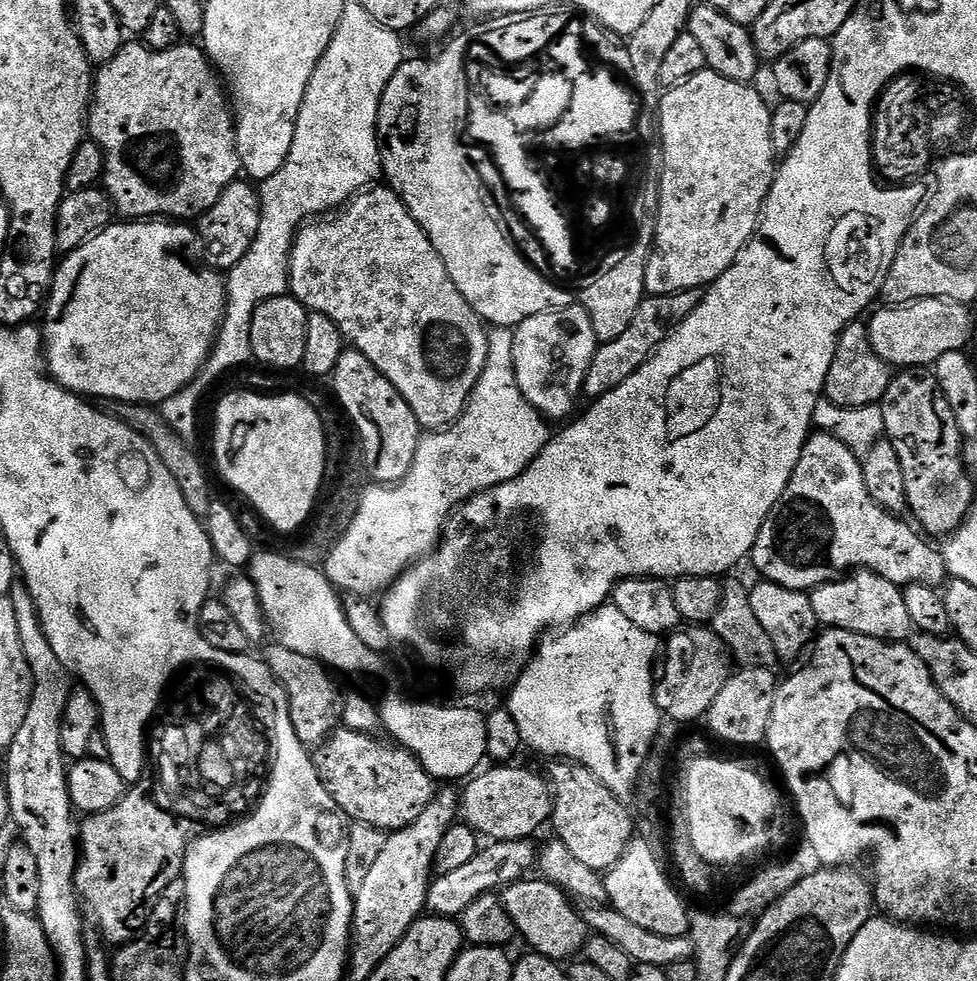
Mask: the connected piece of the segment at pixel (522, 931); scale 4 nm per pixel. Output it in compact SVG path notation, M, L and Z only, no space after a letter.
M525 878L503 889L504 908L514 922L519 939L529 944L531 951L537 956L557 962L571 961L572 955L583 949L590 929L577 905L558 886L543 878Z

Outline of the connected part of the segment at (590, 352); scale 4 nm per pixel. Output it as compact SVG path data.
M573 302L569 308L552 308L549 312L534 314L526 318L526 322L517 324L514 329L514 370L518 387L530 406L534 406L549 421L566 419L575 410L576 399L581 399L586 370L590 368L597 347L594 326L590 326L590 314L586 314L579 302Z

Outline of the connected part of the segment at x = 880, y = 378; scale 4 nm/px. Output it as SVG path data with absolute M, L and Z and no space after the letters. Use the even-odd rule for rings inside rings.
M858 319L853 324L848 324L846 330L842 330L834 362L830 362L830 374L826 374L823 399L843 408L880 404L893 375L893 369L889 364L874 354L874 348L870 346L867 323L863 319Z

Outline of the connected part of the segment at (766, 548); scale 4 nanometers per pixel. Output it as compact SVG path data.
M816 430L804 444L798 466L794 466L794 474L782 498L778 498L774 510L770 510L752 547L750 561L761 572L759 575L763 579L795 592L811 593L813 588L820 588L853 570L873 572L901 586L925 584L936 588L943 585L948 576L943 551L936 549L935 552L927 544L929 541L911 523L903 524L900 520L903 519L882 510L874 498L870 498L866 478L862 478L861 457L838 438Z

